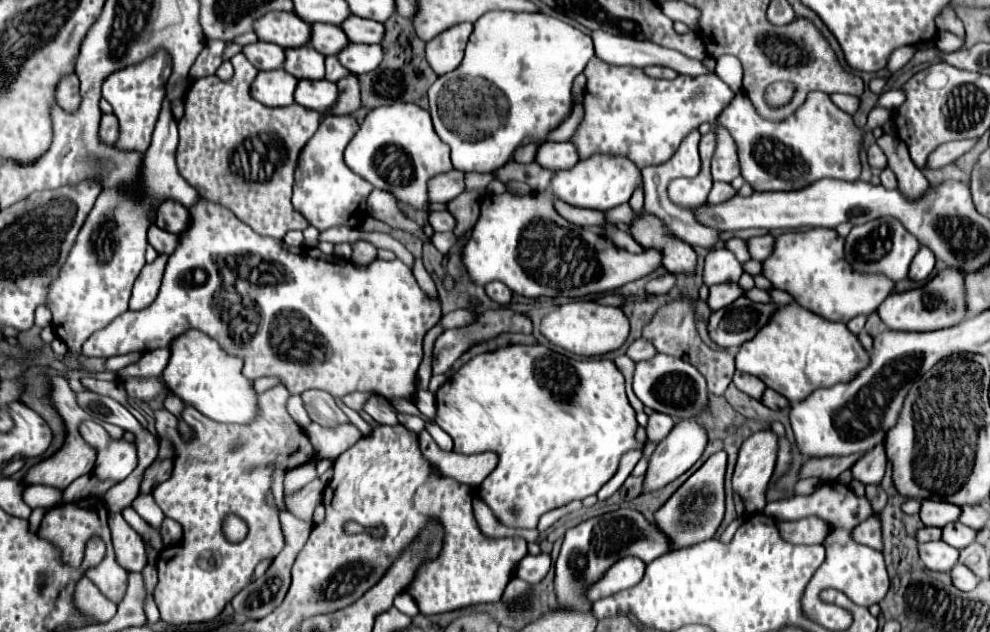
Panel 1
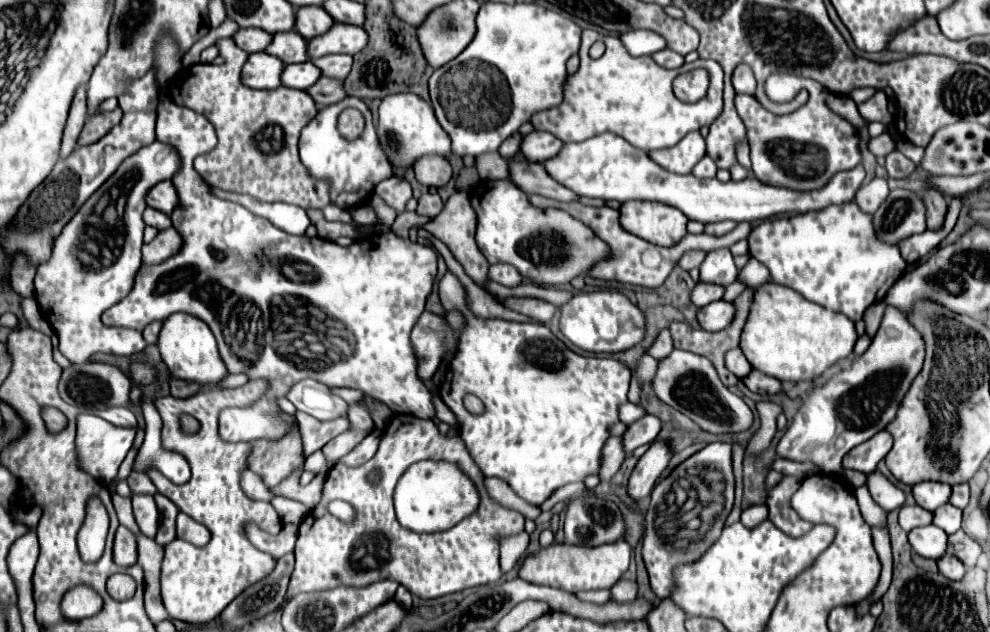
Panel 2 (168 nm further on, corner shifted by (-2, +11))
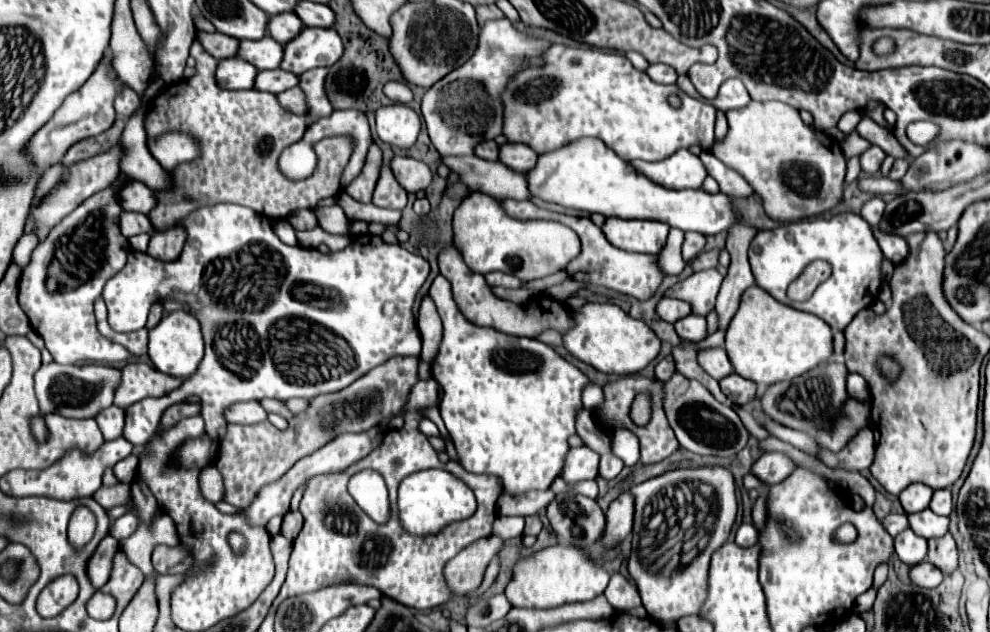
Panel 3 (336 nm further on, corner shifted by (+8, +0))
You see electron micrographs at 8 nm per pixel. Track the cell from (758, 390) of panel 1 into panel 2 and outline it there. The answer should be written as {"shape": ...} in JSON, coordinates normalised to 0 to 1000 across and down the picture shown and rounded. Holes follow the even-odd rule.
{"shape":[[[741,551],[741,554],[733,557],[731,573],[733,573],[735,585],[737,585],[739,592],[743,592],[745,598],[754,595],[754,592],[760,585],[760,579],[756,576],[756,570],[754,570],[754,563],[749,560],[749,554],[747,554],[747,551]]]}

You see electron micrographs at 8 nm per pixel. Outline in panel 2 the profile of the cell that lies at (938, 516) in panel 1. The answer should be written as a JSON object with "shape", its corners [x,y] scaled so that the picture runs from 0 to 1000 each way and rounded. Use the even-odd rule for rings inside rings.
{"shape":[[[929,763],[929,766],[921,769],[925,797],[931,804],[937,804],[939,810],[943,810],[943,804],[956,797],[960,778],[962,778],[960,769],[952,766],[952,763]]]}

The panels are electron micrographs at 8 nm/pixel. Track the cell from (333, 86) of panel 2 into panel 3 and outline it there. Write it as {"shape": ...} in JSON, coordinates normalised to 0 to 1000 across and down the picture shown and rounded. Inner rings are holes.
{"shape":[[[297,138],[297,141],[291,141],[291,144],[285,144],[279,150],[283,166],[289,169],[291,176],[299,179],[299,182],[311,182],[311,166],[309,166],[309,150],[303,138]]]}

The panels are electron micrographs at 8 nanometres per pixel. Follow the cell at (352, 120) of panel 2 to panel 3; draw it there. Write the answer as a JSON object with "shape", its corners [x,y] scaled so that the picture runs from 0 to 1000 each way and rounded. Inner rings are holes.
{"shape":[[[198,62],[192,74],[192,87],[198,93],[198,119],[170,134],[156,153],[149,166],[145,195],[149,214],[164,214],[166,195],[184,195],[186,204],[194,207],[204,226],[204,245],[196,258],[184,258],[176,267],[176,299],[160,305],[160,324],[149,340],[158,362],[168,362],[172,359],[170,347],[182,350],[192,334],[206,324],[238,321],[253,328],[271,347],[287,347],[295,334],[319,331],[323,315],[341,309],[345,267],[358,236],[358,220],[354,214],[337,214],[319,226],[321,267],[311,283],[295,286],[279,258],[287,233],[305,220],[309,185],[289,176],[275,147],[261,141],[222,141],[218,131],[220,97],[210,87]]]}

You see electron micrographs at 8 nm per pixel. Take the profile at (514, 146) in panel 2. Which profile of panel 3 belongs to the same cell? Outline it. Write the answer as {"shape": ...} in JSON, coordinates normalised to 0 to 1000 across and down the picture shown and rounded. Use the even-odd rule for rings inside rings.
{"shape":[[[491,223],[491,226],[485,226],[479,239],[479,245],[483,245],[485,252],[491,252],[491,255],[503,255],[503,245],[505,245],[505,229],[501,223]]]}

